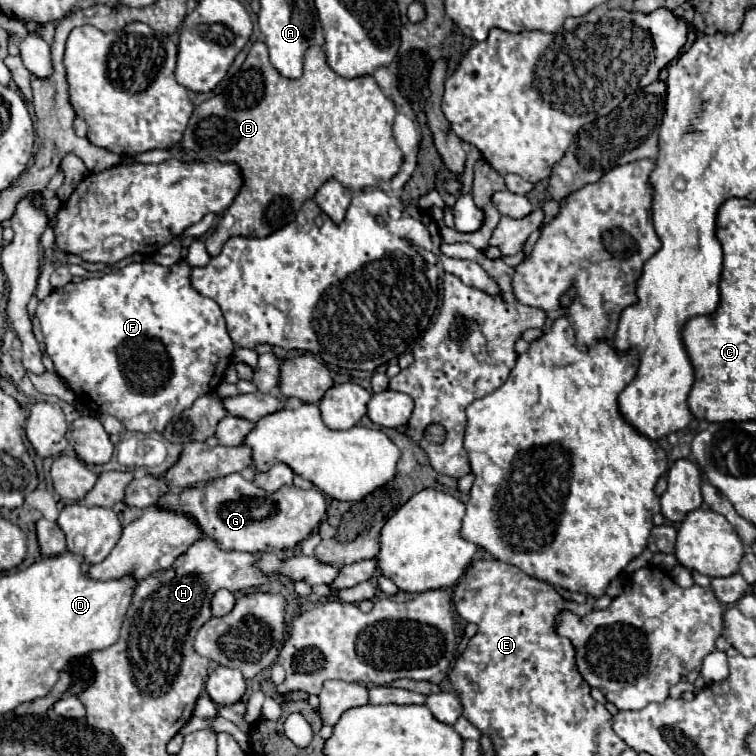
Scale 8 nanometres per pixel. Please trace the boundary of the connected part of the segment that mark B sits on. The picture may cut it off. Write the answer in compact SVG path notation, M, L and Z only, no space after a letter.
M256 41L240 71L230 79L228 89L200 103L190 117L180 145L194 151L202 159L238 163L244 175L244 185L226 211L230 217L234 217L234 225L230 229L218 225L206 239L206 249L212 257L218 255L224 243L234 235L262 237L278 231L278 227L284 227L286 223L292 223L302 203L314 197L326 179L338 179L348 189L362 189L376 185L376 181L390 181L402 165L404 155L392 135L392 125L398 111L392 99L386 97L378 87L374 77L340 77L328 67L326 55L318 45L312 45L305 52L303 66L300 79L282 77L268 59L266 43Z

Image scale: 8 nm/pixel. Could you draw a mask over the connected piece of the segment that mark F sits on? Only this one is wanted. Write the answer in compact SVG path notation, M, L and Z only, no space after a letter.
M184 259L172 267L148 261L130 263L104 277L54 289L36 309L46 353L56 373L86 407L120 419L128 431L162 433L168 421L190 407L194 399L216 391L232 361L234 343L226 331L222 311L216 301L192 287L190 271L192 267Z

